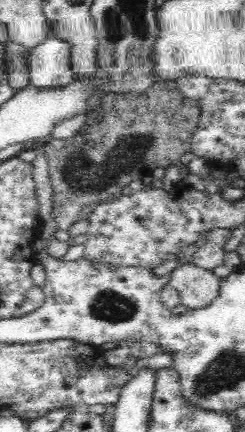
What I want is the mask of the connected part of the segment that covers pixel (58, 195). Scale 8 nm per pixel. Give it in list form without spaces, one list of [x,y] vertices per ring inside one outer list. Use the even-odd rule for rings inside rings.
[[[159,78],[142,101],[138,101],[132,95],[116,96],[112,95],[112,92],[106,92],[103,99],[104,121],[100,125],[86,116],[85,123],[76,136],[62,140],[50,139],[41,147],[48,163],[51,186],[54,190],[51,197],[52,217],[62,231],[69,231],[77,222],[87,220],[94,207],[104,202],[106,197],[128,191],[138,185],[148,171],[161,173],[174,163],[175,159],[180,159],[182,155],[191,151],[193,134],[198,128],[201,110],[194,100],[178,91],[175,80]]]

